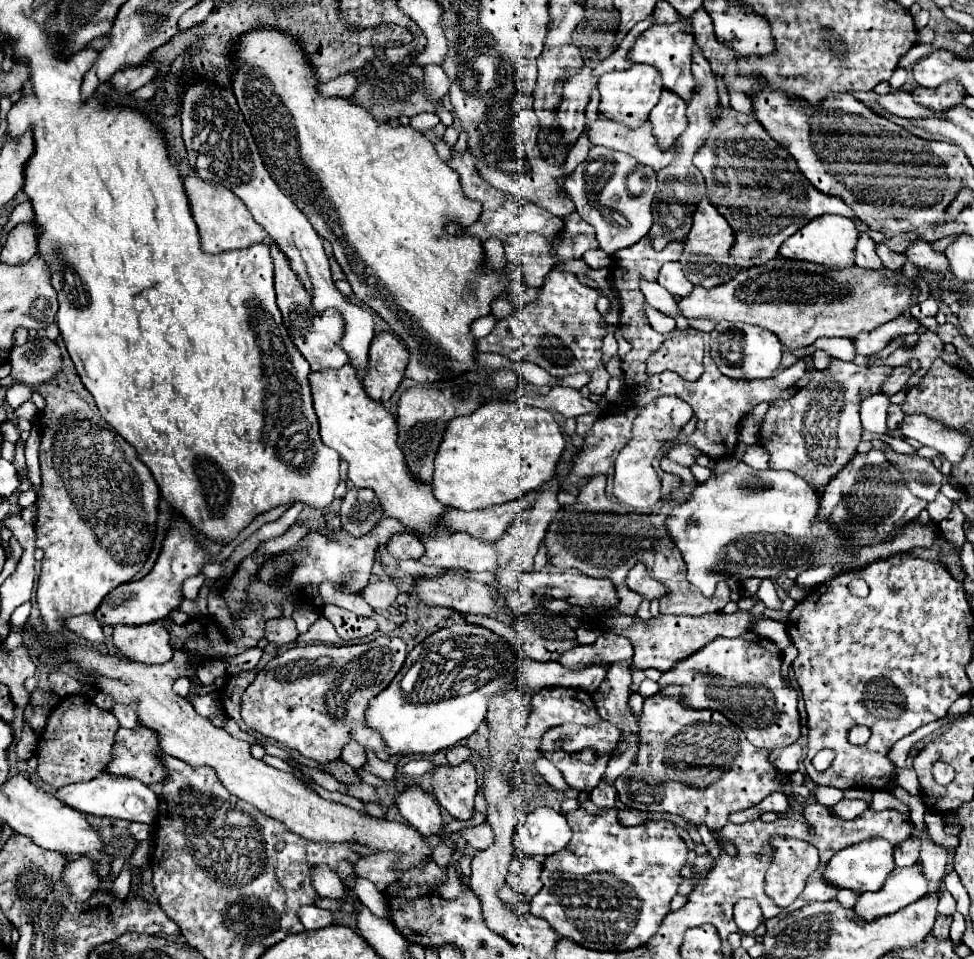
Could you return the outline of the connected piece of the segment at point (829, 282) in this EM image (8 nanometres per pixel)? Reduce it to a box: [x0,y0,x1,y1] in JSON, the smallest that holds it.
[677,258,921,350]

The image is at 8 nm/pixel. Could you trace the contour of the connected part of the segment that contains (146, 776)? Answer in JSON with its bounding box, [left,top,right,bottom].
[107,722,167,784]

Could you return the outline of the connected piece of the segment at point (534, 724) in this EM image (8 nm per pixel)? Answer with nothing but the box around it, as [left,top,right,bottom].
[519,688,599,768]

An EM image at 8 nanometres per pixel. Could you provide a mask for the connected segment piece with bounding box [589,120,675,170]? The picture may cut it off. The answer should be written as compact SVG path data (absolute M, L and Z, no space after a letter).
M595 120L589 124L589 140L591 144L601 144L611 150L619 150L631 154L641 164L651 166L653 170L663 170L671 164L675 156L675 146L661 150L657 138L653 136L649 126L641 128L625 128L619 122L603 122Z

